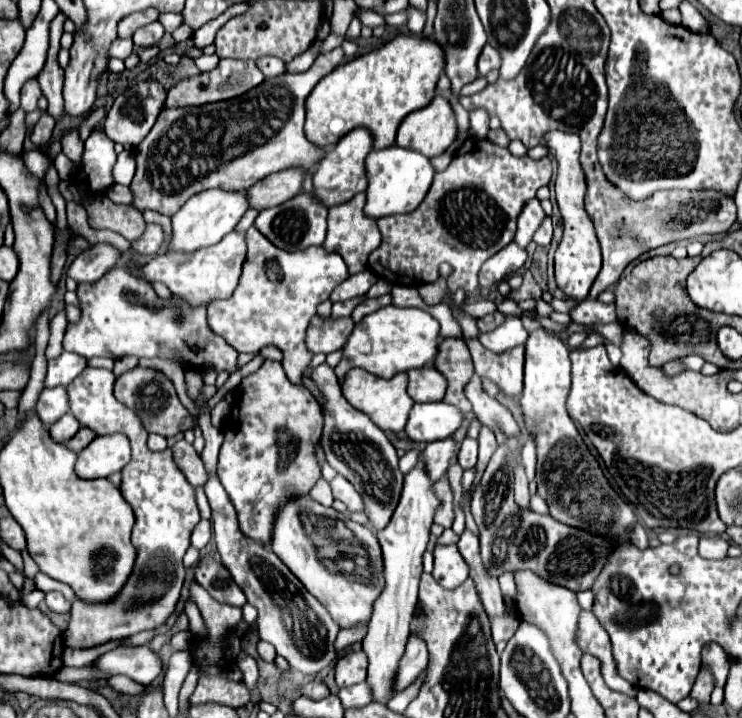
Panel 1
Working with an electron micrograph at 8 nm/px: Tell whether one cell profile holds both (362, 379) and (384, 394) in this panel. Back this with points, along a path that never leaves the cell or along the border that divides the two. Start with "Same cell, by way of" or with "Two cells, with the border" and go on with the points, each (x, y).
Same cell, by way of (369, 395)

